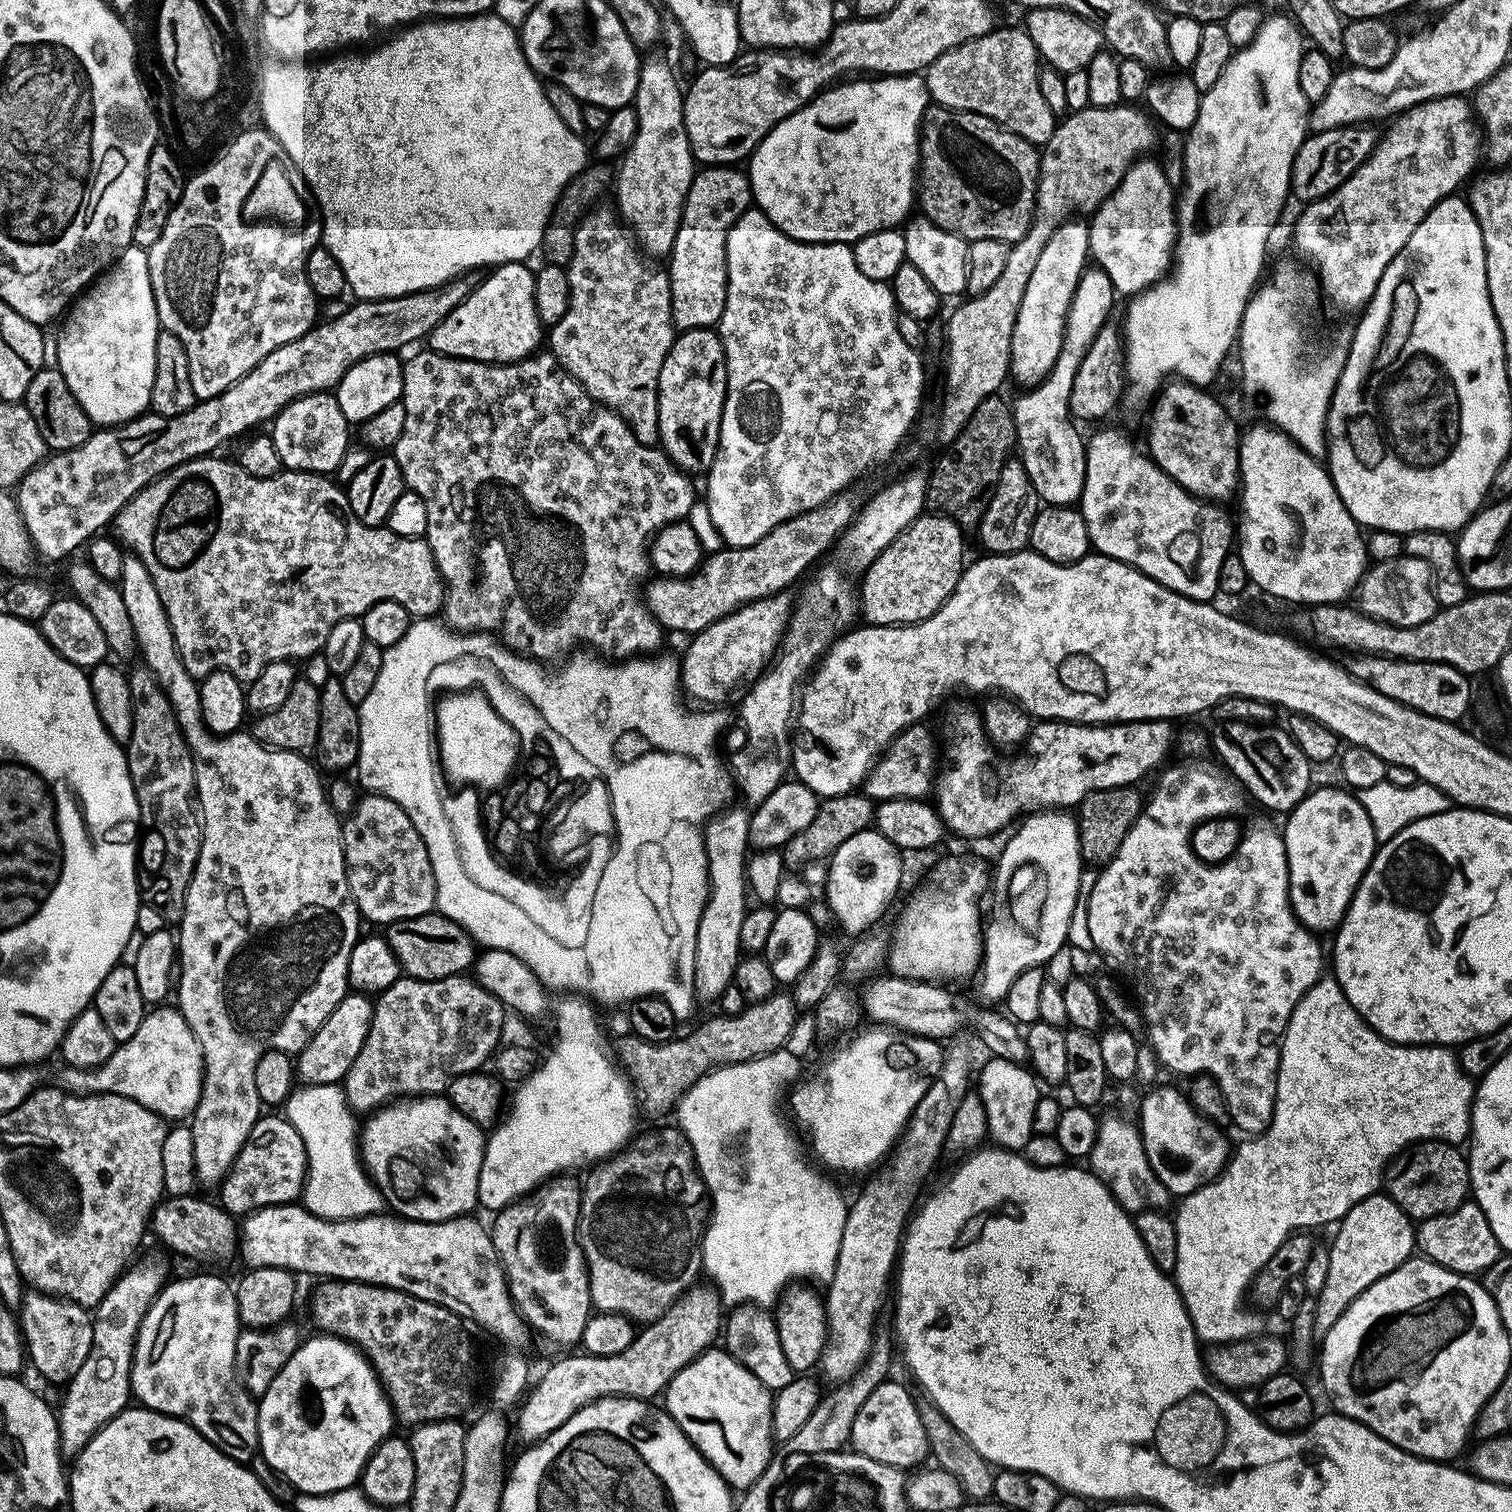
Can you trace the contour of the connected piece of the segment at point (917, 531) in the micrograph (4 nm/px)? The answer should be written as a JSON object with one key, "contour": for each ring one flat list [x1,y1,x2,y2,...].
{"contour":[[922,514,912,523,878,558,863,569,864,581,858,584,858,612,864,615,869,625,874,624,916,624,932,616,946,602,946,598,960,581,960,574,966,567,964,560,965,529,943,514]]}

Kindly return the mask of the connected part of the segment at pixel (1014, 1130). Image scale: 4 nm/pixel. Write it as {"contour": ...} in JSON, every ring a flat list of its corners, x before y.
{"contour":[[988,1058,980,1072,978,1091,982,1106,986,1106,988,1136,999,1147,1009,1150,1023,1150,1034,1135,1034,1106,1040,1101,1042,1088,1037,1077,1024,1064,1015,1064,1009,1060]]}

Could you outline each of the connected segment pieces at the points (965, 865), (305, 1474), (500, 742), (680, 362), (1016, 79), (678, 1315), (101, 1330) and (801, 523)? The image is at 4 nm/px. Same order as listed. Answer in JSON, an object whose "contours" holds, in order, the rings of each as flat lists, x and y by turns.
{"contours":[[[948,856,945,860,940,860,928,872,928,877,924,880,921,888,916,888,912,892,912,897,904,904,904,909,900,912,900,917,896,920,896,933,890,936,890,947,886,952,886,964,889,969,897,976,905,976,907,980,927,980,929,982,949,982,948,980,960,980,963,976,977,975,982,963,982,912,980,916,980,899,985,899,986,893,990,888,990,868,982,861,975,860,972,856]],[[315,1334,303,1341,298,1350,282,1366,278,1378,270,1382,270,1390,258,1400,259,1455,287,1478,297,1493,325,1496,353,1487,364,1473,364,1467,383,1440,393,1435,394,1413,384,1386,372,1364,356,1345,340,1336]],[[452,696,452,700,444,700,444,708,440,708,440,740,444,740,444,764,448,764,448,772,470,781,476,790,483,784,496,790,496,780,508,772,508,764,517,756,517,735,510,722,504,721,495,708,488,708,480,696]],[[715,327,685,328,673,339,658,374,659,447,686,473,707,473,716,457,726,394,726,354]],[[997,27,964,44,946,50,926,69,929,97,939,107,957,112,977,112,995,120,1031,144,1043,146,1056,129,1057,113,1042,98,1032,59,1038,53,1023,27]],[[693,1286,687,1292,683,1292,658,1319,651,1321,645,1327,648,1328,645,1332,637,1331,636,1337,632,1339,630,1346,626,1346,626,1350,622,1350,622,1354,613,1356,579,1354,580,1356,564,1356,561,1360,554,1361,541,1374,540,1381,537,1384,535,1381,531,1385,530,1391,523,1397,522,1403,519,1405,520,1413,517,1414,516,1420,514,1416,515,1427,516,1424,520,1427,521,1434,528,1439,528,1442,535,1442,549,1436,554,1430,558,1430,558,1426,565,1424,575,1412,582,1410,587,1404,592,1404,595,1400,603,1400,606,1396,628,1396,631,1400,646,1401,659,1397,674,1378,674,1374,678,1374,678,1370,685,1368,695,1356,709,1351,715,1345,712,1343,715,1340,717,1343,718,1337,721,1335,722,1312,720,1316,720,1308,722,1309,722,1301,720,1294,715,1287,700,1287]],[[129,1267,112,1285,112,1289,104,1295,102,1302,96,1305,92,1318,92,1329,94,1338,92,1339,92,1349,90,1354,86,1354,86,1362,82,1362,82,1370,74,1374,74,1378,66,1385,68,1393,64,1396,60,1408,58,1404,58,1423,60,1425,60,1451,65,1457,75,1458,78,1453,98,1434,106,1422,110,1422,116,1415,124,1411,130,1404,130,1393,132,1391,132,1355,136,1345,136,1335,142,1326,142,1318,146,1310,154,1302,161,1288,166,1283,164,1272,160,1268,135,1268]],[[837,494,817,508,811,508,808,512,799,512,788,520,783,520,770,534,766,534,758,542,741,548,720,546,716,553,705,555,701,565,688,576,662,576,657,575,656,580,649,579,642,588,642,599,648,606,649,612,660,623,661,629,672,632,688,632,695,634,706,626,710,626,718,620,739,608,741,604,749,604,752,600,760,600,763,596,775,596,785,591,787,584,792,584,800,574,828,547,833,547,840,533,852,523,854,508,844,501,843,495]]]}

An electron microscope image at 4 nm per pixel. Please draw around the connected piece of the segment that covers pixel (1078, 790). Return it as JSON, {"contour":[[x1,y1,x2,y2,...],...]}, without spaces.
{"contour":[[956,704,948,712,948,732,952,735,952,740,943,741,942,744,942,759,938,764,938,771,934,777,934,807,940,813,941,818,944,819,944,827,949,833,957,832,960,836,988,836,991,832,996,832,999,828,1004,827,1016,814,1021,815,1025,812,1037,811,1041,806,1059,806,1061,809,1068,810,1073,806,1079,806,1083,802,1086,794,1092,792,1094,789,1102,788,1121,788,1123,786,1132,786,1147,774,1151,768,1159,769,1165,763,1164,754,1173,748,1174,726,1172,720,1125,720,1119,724,1077,724,1070,720,1044,720,1040,724,1033,727,1029,731,1028,739,1025,740,1024,745,1019,749,1015,760,1009,762,1003,778,1000,777,1000,772,996,769,996,755,997,749,990,746,986,739,985,733,982,731,982,721,975,711,972,712,964,704]]}

